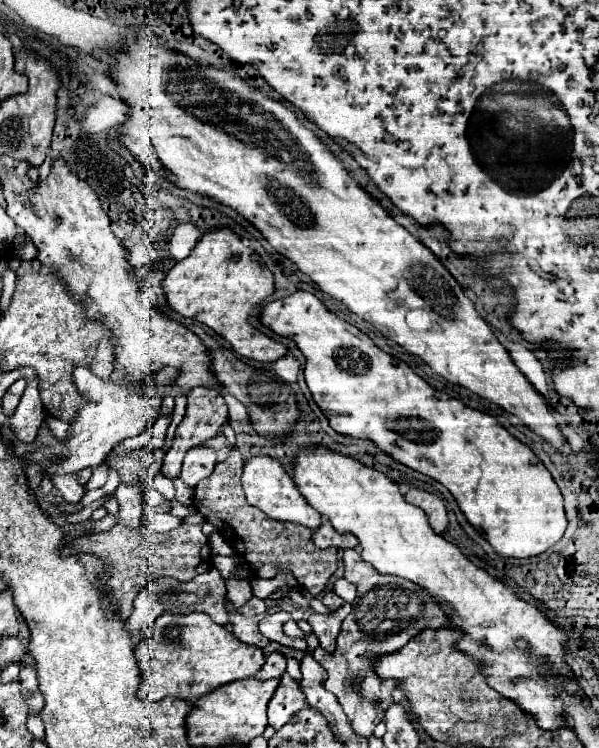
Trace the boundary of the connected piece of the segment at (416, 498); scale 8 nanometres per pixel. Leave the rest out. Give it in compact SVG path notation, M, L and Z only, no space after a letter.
M410 488L406 492L406 502L414 504L414 506L420 506L426 512L426 516L428 516L430 526L438 534L442 534L448 528L448 512L444 508L444 502L436 494L420 490L420 488Z

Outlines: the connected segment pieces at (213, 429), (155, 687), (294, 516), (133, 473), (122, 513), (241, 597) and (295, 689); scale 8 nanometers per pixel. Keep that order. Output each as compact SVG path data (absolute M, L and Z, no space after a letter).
M198 386L192 388L188 394L188 408L184 414L184 420L178 424L176 430L176 438L172 448L168 450L168 454L164 456L164 464L162 464L162 474L168 478L176 478L180 474L180 466L182 466L182 458L186 454L186 450L190 450L190 446L200 446L204 440L214 438L220 430L220 426L228 420L228 406L224 396L220 394L220 390L214 388L206 388L206 386Z
M164 612L150 630L142 632L142 640L136 646L136 662L142 674L138 690L142 700L158 702L174 696L196 702L218 686L254 676L264 664L264 652L258 650L258 646L240 642L224 626L212 622L206 612Z
M254 456L244 464L244 472L242 472L242 486L246 492L246 498L252 506L260 508L266 516L274 518L274 520L282 520L282 522L296 522L302 526L308 526L312 530L316 530L322 524L322 516L318 514L318 510L314 510L304 498L302 494L298 494L298 488L294 486L292 478L288 476L288 472L282 468L282 464L270 456Z
M148 445L141 450L135 450L126 456L114 456L110 454L105 463L115 470L122 470L120 474L120 480L122 482L136 482L138 480L138 474L148 466L148 460L150 460L150 452L154 447Z
M138 480L136 484L128 486L128 484L120 484L114 492L120 510L118 510L118 522L124 526L140 526L140 516L142 516L142 508L144 508L144 486L142 480Z
M240 576L236 578L238 582L236 584L226 584L226 596L230 598L230 602L236 602L236 606L244 606L250 598L252 598L252 584L250 584L250 578L246 576Z
M286 672L268 704L268 724L272 724L278 730L304 706L306 698L300 690L300 682Z

